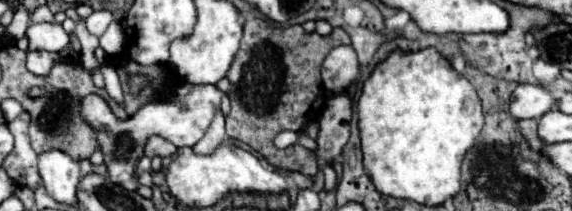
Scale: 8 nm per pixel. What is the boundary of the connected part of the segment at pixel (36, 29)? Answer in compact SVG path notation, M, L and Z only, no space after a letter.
M37 23L29 25L25 37L29 39L31 51L55 51L59 53L67 43L69 37L65 35L63 27L59 23Z

